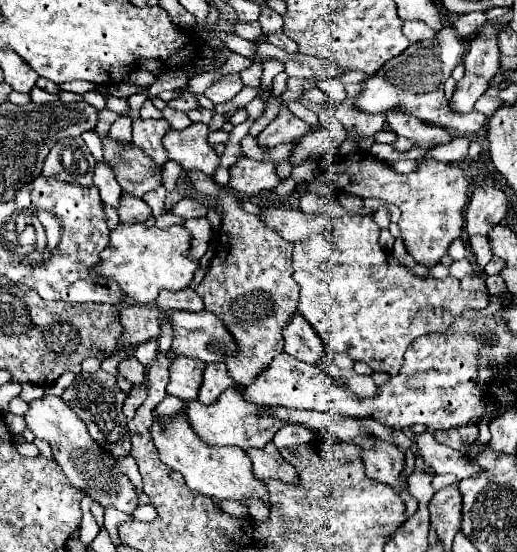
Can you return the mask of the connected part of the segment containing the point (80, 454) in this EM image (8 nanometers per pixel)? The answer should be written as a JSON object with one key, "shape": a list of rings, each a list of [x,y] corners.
{"shape":[[[43,395],[41,399],[29,401],[29,409],[23,419],[35,437],[47,441],[51,449],[55,449],[55,461],[65,471],[69,483],[73,483],[77,489],[83,489],[95,501],[101,501],[103,507],[115,507],[127,515],[133,513],[137,507],[137,493],[133,485],[121,471],[115,473],[115,459],[109,459],[109,455],[97,447],[97,443],[89,437],[81,417],[67,403],[63,403],[59,395]]]}

